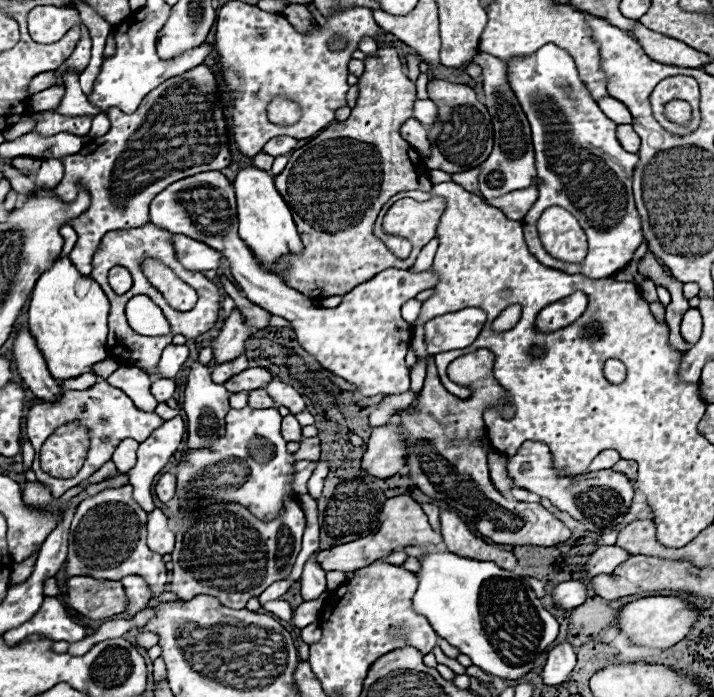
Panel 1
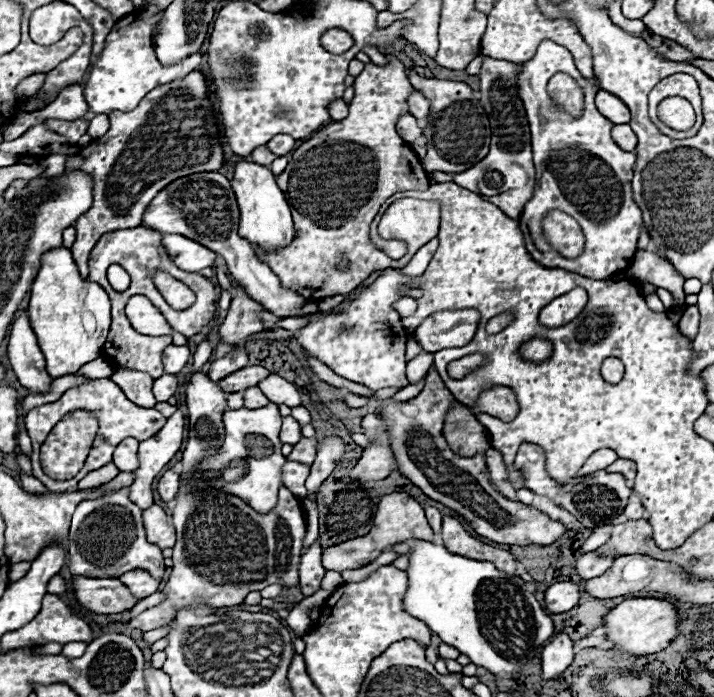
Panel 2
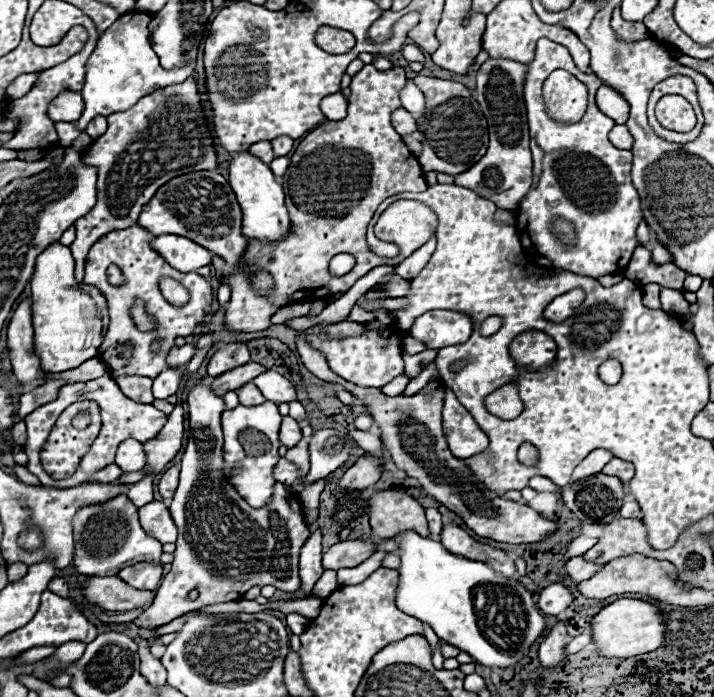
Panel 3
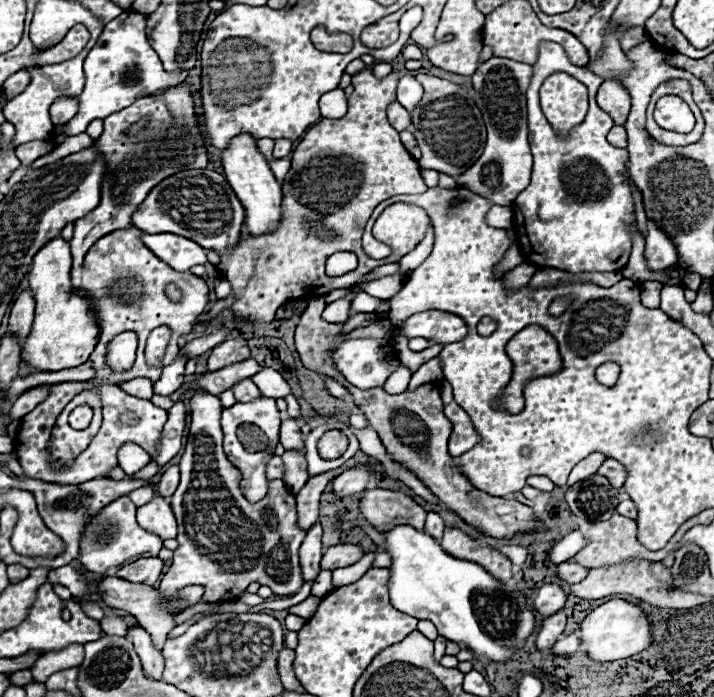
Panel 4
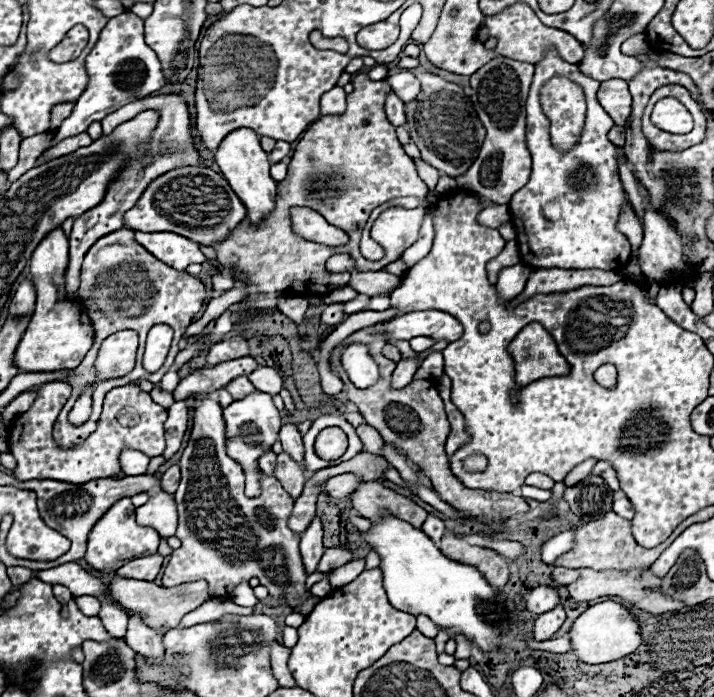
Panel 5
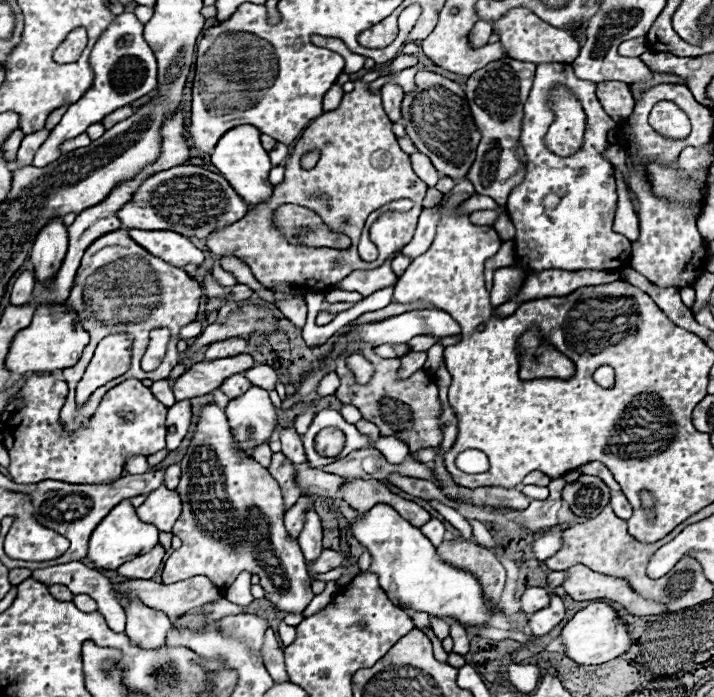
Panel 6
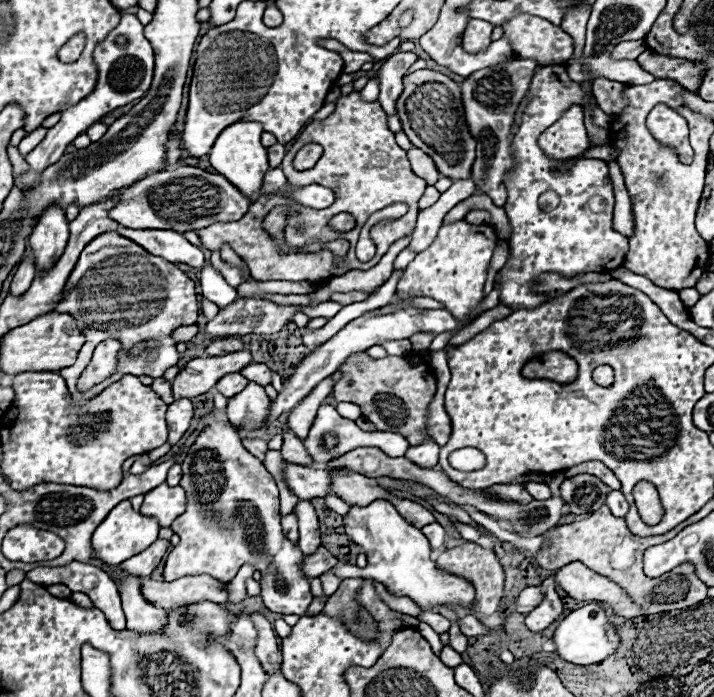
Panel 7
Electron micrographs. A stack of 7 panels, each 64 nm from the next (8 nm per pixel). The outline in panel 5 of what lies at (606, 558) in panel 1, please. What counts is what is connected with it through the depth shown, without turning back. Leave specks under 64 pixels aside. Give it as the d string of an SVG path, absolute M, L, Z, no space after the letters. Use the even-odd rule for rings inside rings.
M554 568L552 570L552 580L554 580L554 586L566 586L570 582L576 580L576 572L574 568Z

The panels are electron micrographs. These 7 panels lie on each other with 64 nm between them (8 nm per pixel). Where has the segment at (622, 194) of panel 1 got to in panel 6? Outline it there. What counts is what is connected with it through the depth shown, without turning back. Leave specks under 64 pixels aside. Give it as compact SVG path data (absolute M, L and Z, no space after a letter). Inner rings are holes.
M548 62L538 64L536 68L534 84L528 102L524 104L522 132L518 140L526 156L526 176L522 184L512 188L506 202L508 216L516 229L516 262L512 266L520 268L526 274L552 268L568 272L614 270L622 268L630 258L630 240L612 230L618 200L616 180L612 164L606 158L602 158L602 152L610 146L606 140L606 132L612 130L616 122L602 110L594 92L596 84L574 76L570 64ZM558 84L573 90L588 114L584 146L568 158L552 154L542 140L548 132L548 126L554 120L548 96L550 90Z

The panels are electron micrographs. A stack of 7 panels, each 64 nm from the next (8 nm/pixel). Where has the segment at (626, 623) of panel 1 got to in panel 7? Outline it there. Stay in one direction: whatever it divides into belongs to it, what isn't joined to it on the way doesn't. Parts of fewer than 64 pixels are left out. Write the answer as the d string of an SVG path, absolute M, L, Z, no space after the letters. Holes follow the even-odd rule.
M594 602L594 604L582 606L578 610L570 612L568 616L564 616L558 622L558 628L554 630L552 640L556 644L556 654L560 658L564 658L572 664L588 666L588 664L598 664L598 662L602 662L604 658L608 658L610 654L616 652L616 648L620 646L620 638L616 636L614 628L608 624L606 612L604 612L604 616L598 614L598 612L604 612L604 608Z

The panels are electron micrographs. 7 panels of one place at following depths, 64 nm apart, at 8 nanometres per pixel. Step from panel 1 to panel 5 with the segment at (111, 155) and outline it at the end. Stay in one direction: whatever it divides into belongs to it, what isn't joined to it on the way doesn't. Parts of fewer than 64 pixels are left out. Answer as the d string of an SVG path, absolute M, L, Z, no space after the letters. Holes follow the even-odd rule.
M164 94L164 96L146 96L146 98L140 98L132 104L126 104L124 108L118 108L116 112L112 112L110 116L106 116L102 120L102 128L104 128L104 134L110 134L118 124L134 118L136 114L140 114L142 110L158 110L160 112L160 122L152 134L152 140L148 144L148 154L146 158L142 160L134 160L130 162L122 172L120 176L108 186L108 192L104 196L104 200L84 212L84 216L78 216L74 220L74 226L72 226L72 232L70 232L70 260L68 260L68 268L64 272L64 286L66 286L66 292L68 296L72 296L80 284L80 266L82 266L82 258L84 254L88 252L88 248L102 236L110 234L110 232L116 232L120 228L124 228L124 212L130 210L140 194L144 192L144 188L154 180L158 178L160 174L164 172L170 172L174 168L182 168L182 166L200 166L200 156L194 148L194 138L190 134L190 114L188 114L188 106L184 102L182 96L174 96L174 94Z

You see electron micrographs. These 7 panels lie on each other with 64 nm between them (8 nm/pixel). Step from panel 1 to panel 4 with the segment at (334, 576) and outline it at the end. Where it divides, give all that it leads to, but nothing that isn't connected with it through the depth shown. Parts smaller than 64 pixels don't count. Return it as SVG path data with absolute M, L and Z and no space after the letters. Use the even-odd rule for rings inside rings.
M322 570L318 574L318 578L314 580L314 586L312 586L312 596L318 596L318 598L324 598L327 594L334 590L332 584L332 571Z

